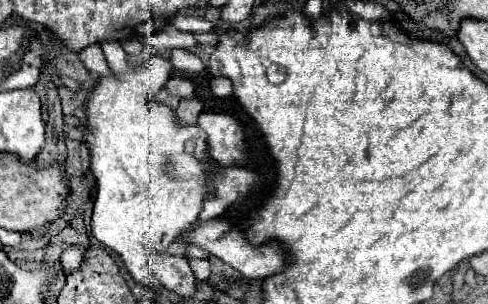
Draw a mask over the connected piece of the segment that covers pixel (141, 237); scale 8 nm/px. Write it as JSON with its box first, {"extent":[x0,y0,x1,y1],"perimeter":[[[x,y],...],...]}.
{"extent":[86,41,208,287],"perimeter":[[[102,41],[100,47],[116,77],[102,77],[86,103],[86,145],[90,149],[90,171],[96,179],[90,231],[102,245],[110,247],[122,257],[124,267],[138,283],[150,287],[154,277],[150,267],[150,253],[166,253],[176,235],[180,235],[184,227],[190,227],[202,211],[202,201],[208,191],[208,187],[204,187],[208,173],[202,167],[204,159],[208,159],[208,155],[204,155],[204,133],[196,125],[182,127],[176,123],[176,115],[170,107],[150,103],[150,99],[159,93],[171,77],[173,66],[168,59],[154,55],[140,67],[130,67],[128,55],[118,41]]]}

